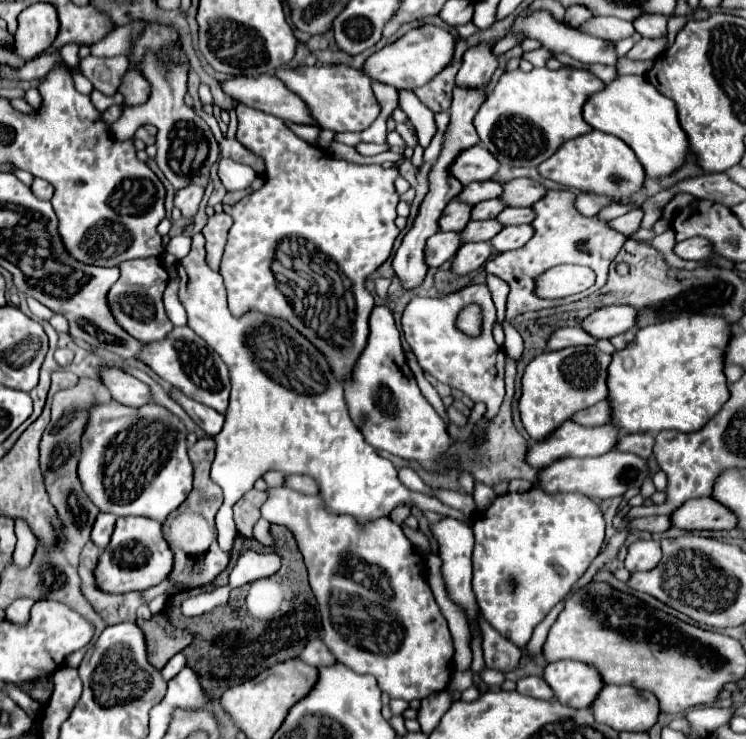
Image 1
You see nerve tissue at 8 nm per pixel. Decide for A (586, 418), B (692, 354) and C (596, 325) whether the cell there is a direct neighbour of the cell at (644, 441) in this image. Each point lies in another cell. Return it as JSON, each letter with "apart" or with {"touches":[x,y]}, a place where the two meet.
{"A":"apart","B":{"touches":[639,432]},"C":"apart"}

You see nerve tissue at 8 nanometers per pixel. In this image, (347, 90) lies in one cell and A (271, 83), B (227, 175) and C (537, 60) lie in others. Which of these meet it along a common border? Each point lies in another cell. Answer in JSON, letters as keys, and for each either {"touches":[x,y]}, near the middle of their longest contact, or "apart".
{"A":{"touches":[298,96]},"B":"apart","C":"apart"}

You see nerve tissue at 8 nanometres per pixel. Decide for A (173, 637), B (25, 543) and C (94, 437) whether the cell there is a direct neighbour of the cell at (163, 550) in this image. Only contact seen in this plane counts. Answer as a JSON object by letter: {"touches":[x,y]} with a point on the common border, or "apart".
{"A":"apart","B":"apart","C":{"touches":[141,516]}}

